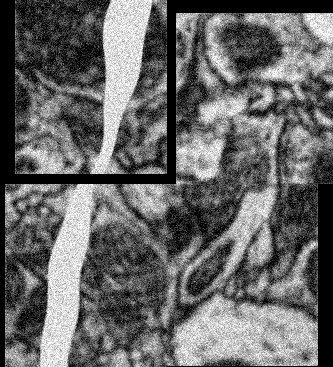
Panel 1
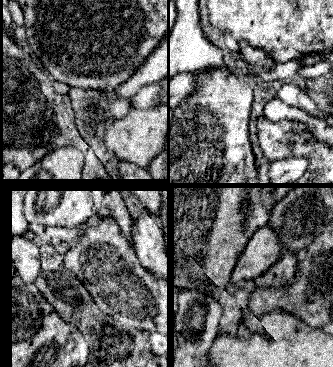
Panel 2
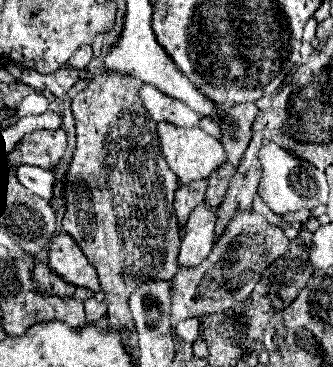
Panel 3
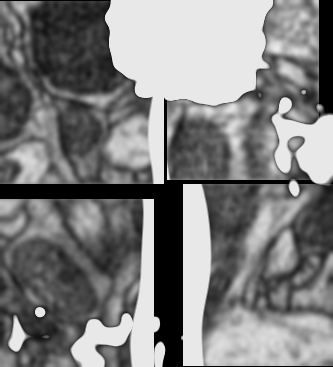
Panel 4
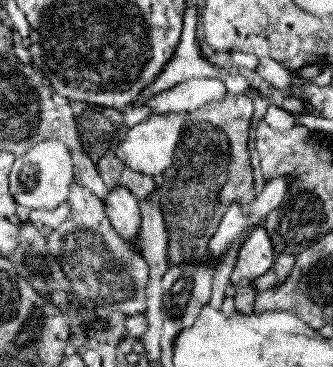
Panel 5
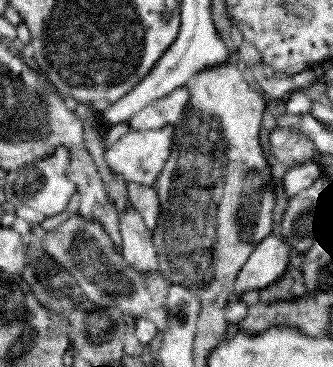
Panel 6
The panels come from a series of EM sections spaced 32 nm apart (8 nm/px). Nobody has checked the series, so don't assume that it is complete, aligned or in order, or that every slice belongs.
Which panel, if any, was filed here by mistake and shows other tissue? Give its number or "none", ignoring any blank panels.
none

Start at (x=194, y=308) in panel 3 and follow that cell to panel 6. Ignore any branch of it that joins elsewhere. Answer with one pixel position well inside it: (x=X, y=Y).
(x=82, y=247)

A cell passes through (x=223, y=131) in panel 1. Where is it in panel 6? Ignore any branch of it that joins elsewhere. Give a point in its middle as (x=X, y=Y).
(x=140, y=155)

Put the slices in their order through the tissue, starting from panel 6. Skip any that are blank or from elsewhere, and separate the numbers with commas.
6, 3, 2, 5, 4, 1

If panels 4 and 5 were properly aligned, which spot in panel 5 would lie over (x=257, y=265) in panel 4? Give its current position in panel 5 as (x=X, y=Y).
(x=225, y=265)

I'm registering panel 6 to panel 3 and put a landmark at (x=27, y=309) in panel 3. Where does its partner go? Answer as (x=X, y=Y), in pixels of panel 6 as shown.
(x=305, y=309)

